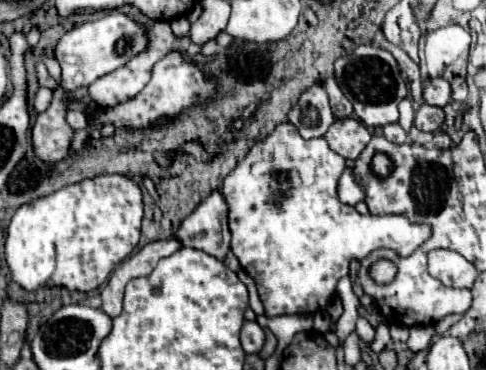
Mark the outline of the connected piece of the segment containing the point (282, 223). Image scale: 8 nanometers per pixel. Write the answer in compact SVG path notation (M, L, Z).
M283 122L279 124L267 138L255 142L249 150L249 154L239 162L235 164L235 168L227 174L227 178L223 180L223 186L221 186L221 192L229 204L229 228L231 228L231 252L239 258L243 270L255 280L257 284L257 292L259 292L259 298L265 306L265 314L267 316L281 316L281 314L315 314L315 312L325 312L327 306L331 304L333 296L335 296L335 288L337 288L337 282L341 276L345 276L349 272L349 264L351 260L361 260L365 256L369 256L371 250L377 250L377 248L393 248L395 252L399 252L401 256L409 256L415 248L419 248L429 236L431 236L431 230L429 226L425 224L409 224L409 220L405 216L363 216L359 214L353 206L347 206L343 204L339 198L337 198L337 180L341 176L341 172L345 170L345 158L339 156L337 152L333 152L327 144L325 138L311 138L311 140L303 140L299 136L299 130L291 124L291 122Z

